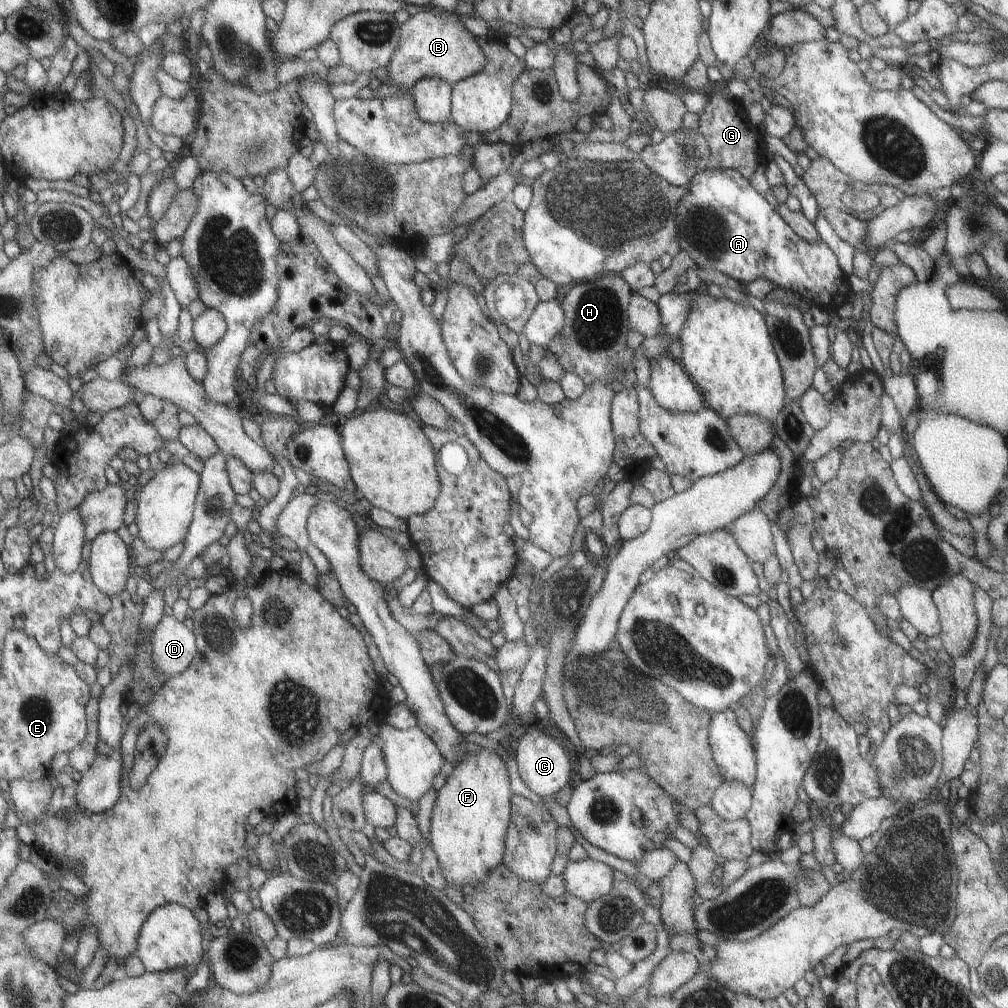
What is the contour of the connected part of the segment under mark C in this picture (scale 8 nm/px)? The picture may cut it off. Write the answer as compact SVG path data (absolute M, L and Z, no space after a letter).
M536 723L532 724L530 730L519 738L518 748L514 756L516 756L515 760L518 764L518 772L522 782L542 798L552 796L552 794L556 795L558 790L562 790L570 782L572 766L570 766L564 748Z

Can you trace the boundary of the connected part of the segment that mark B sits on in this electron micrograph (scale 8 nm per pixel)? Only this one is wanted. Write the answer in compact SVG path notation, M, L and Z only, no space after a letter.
M427 8L413 17L404 16L400 50L387 66L390 70L390 85L396 84L400 91L407 91L424 78L442 78L454 85L458 84L482 73L487 66L482 47L479 39L466 28L456 13L434 12Z

